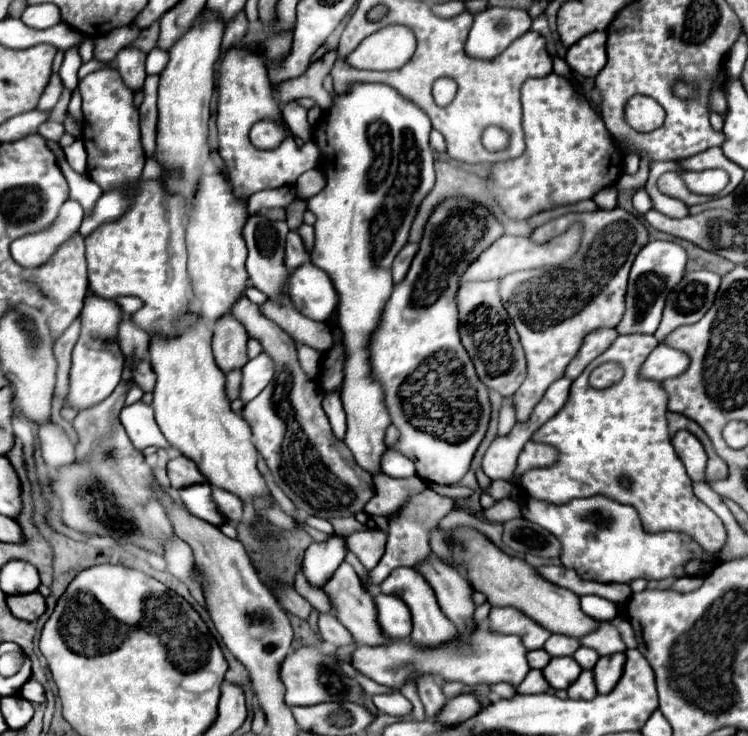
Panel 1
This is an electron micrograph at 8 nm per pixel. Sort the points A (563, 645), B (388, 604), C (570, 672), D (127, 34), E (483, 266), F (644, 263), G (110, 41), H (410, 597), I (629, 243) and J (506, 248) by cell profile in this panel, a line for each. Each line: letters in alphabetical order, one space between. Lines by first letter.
A
B
C
D G
E J
F
H
I

